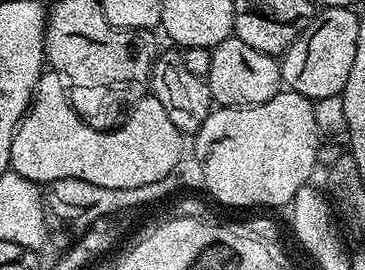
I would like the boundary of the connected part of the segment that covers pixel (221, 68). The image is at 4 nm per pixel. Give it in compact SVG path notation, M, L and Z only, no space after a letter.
M231 38L217 44L212 49L210 57L212 58L212 66L204 79L210 86L210 93L215 105L224 108L251 108L257 104L268 102L283 87L282 69L279 61L260 50L252 50L252 46L240 42L237 38Z

